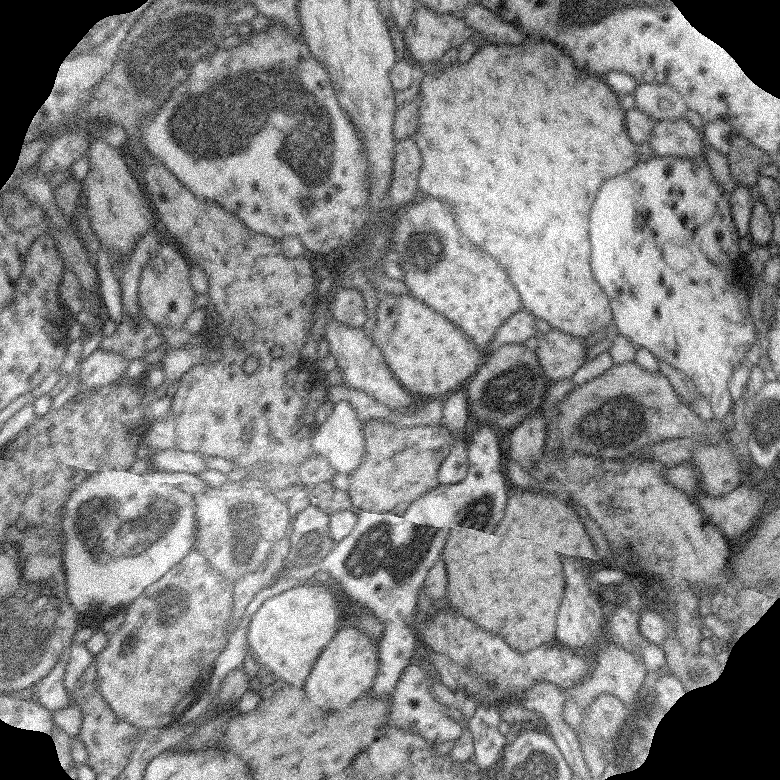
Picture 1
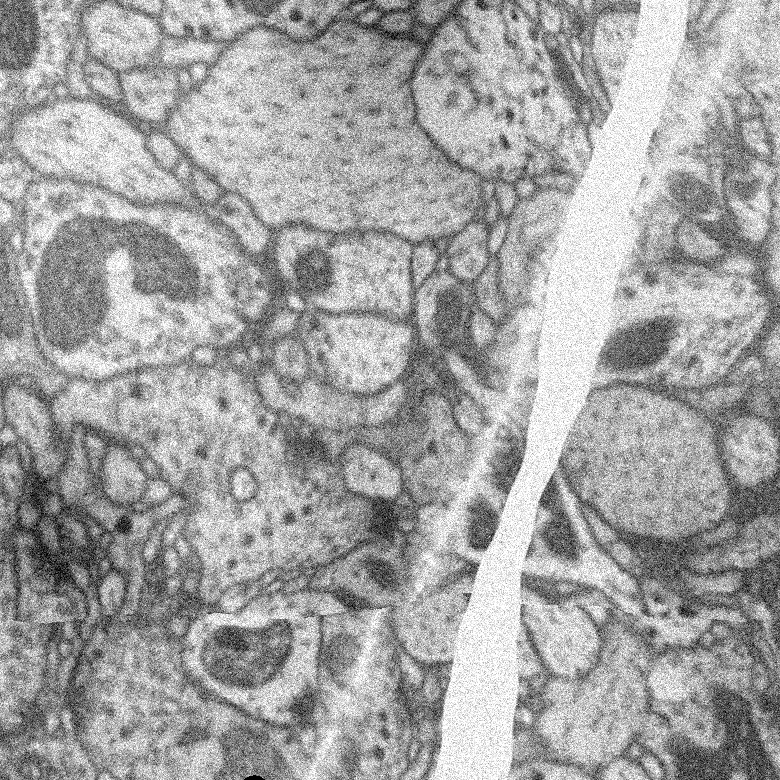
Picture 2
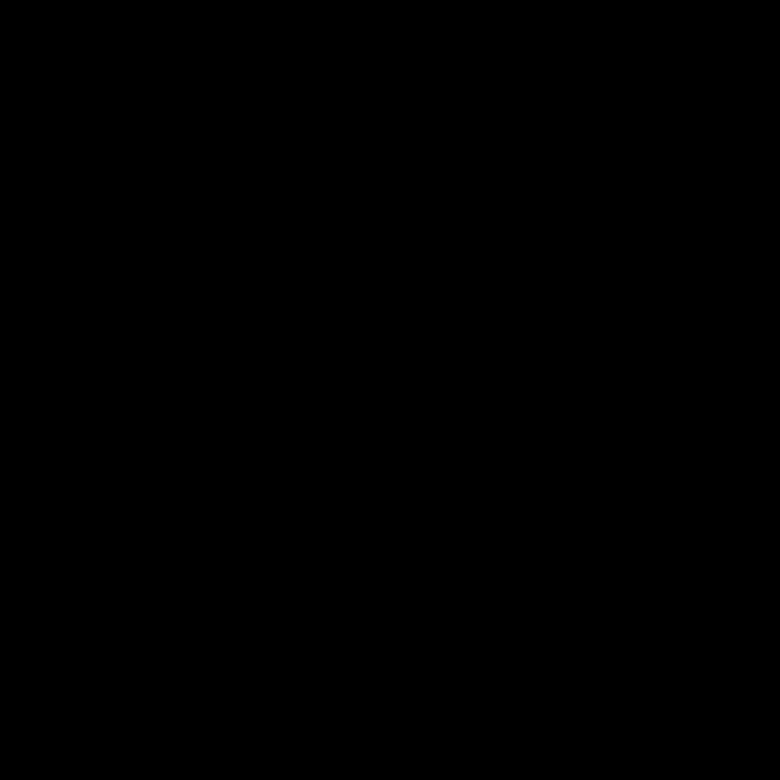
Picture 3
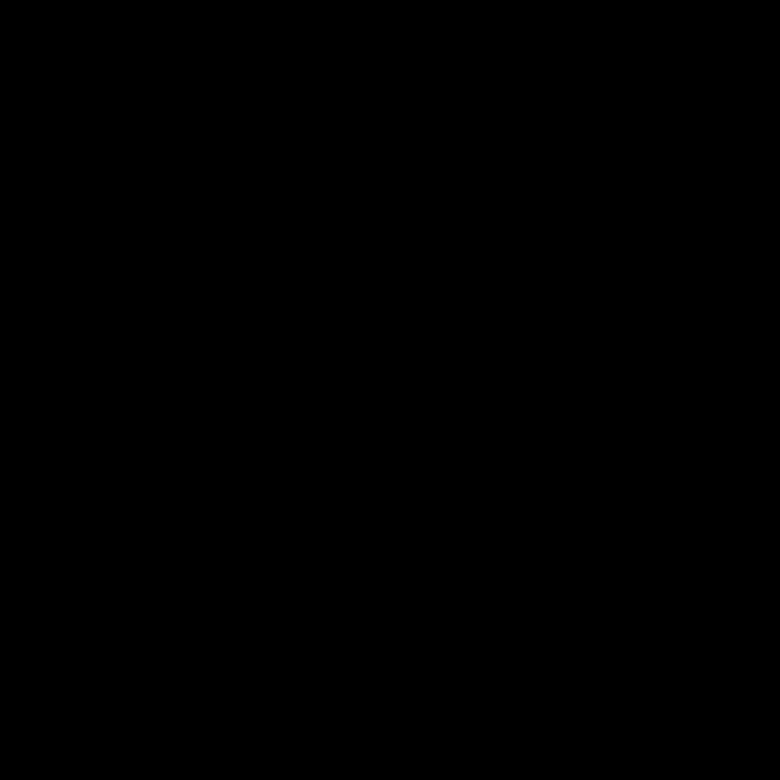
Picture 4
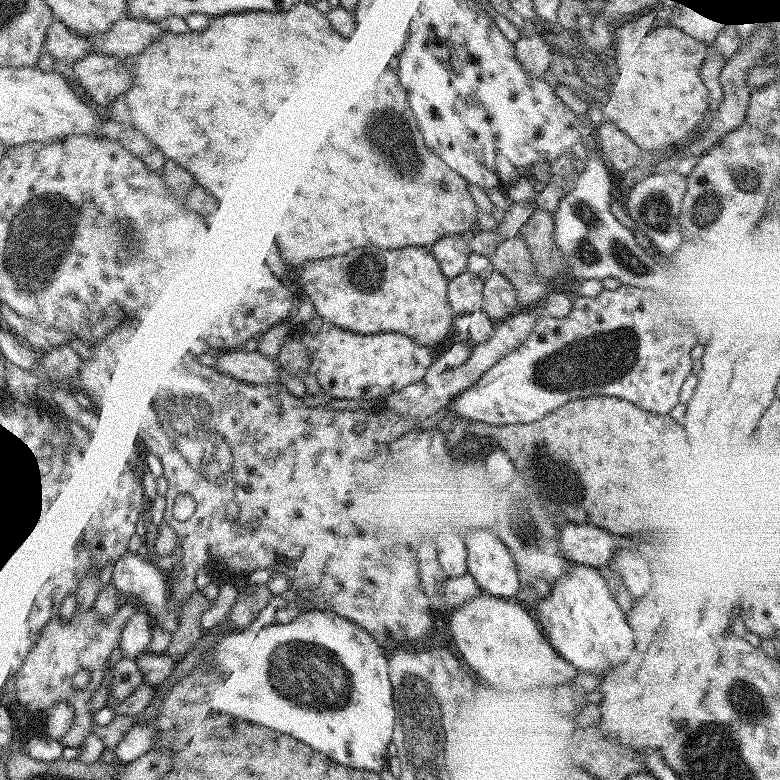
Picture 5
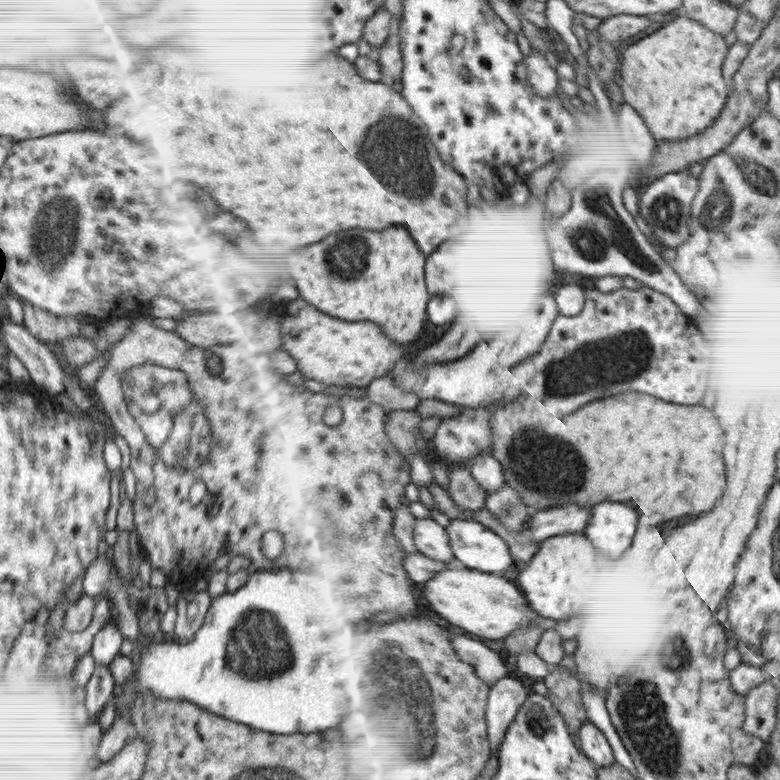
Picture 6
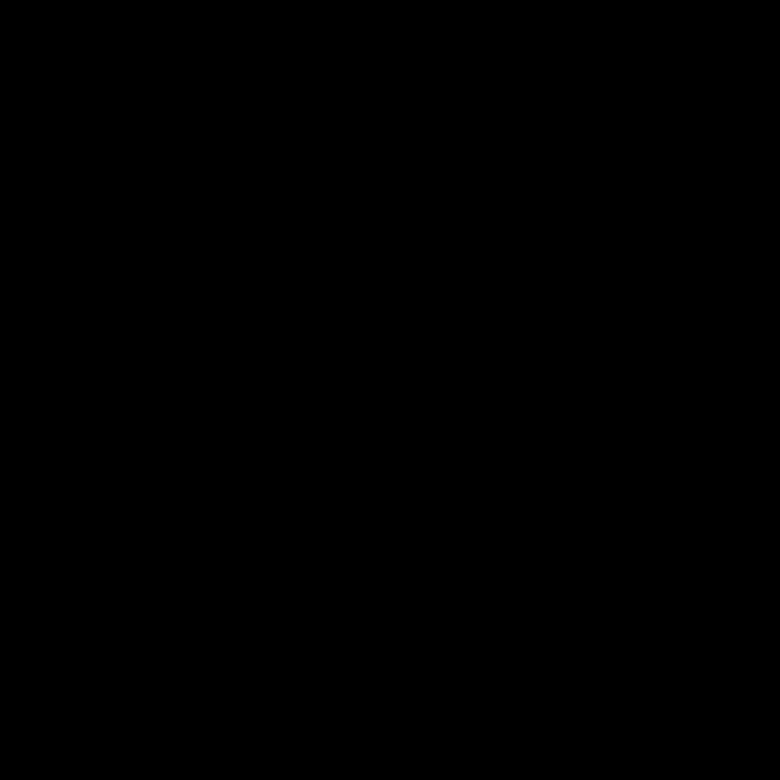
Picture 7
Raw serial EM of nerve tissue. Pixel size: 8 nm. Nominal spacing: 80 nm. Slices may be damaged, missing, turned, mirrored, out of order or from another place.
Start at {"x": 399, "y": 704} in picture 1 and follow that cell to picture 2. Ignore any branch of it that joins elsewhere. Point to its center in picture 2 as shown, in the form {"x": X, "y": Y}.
{"x": 663, "y": 626}

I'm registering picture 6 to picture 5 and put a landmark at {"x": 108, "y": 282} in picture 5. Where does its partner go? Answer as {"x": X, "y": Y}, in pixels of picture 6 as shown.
{"x": 129, "y": 278}

